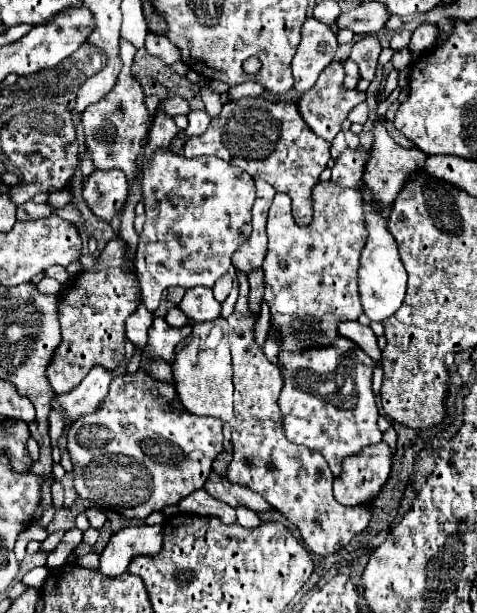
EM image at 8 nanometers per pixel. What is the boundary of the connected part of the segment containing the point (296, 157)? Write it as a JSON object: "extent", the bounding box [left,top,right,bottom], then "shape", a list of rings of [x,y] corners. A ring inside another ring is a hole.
{"extent":[182,96,330,226],"shape":[[[258,96],[226,102],[204,134],[186,140],[182,156],[216,156],[246,170],[252,178],[266,180],[276,192],[284,192],[292,198],[294,220],[300,222],[300,226],[308,226],[314,216],[312,188],[318,184],[320,174],[330,160],[330,142],[318,138],[306,126],[298,104],[270,102]]]}

